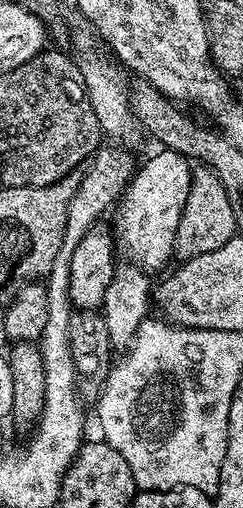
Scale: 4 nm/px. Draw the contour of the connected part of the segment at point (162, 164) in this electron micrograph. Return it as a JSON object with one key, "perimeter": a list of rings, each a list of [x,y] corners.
{"perimeter":[[[160,148],[140,169],[134,172],[118,202],[119,218],[113,221],[113,232],[118,244],[127,248],[126,260],[144,271],[163,269],[175,252],[175,232],[181,223],[181,211],[185,199],[189,199],[189,187],[193,165],[188,158],[172,149]]]}

